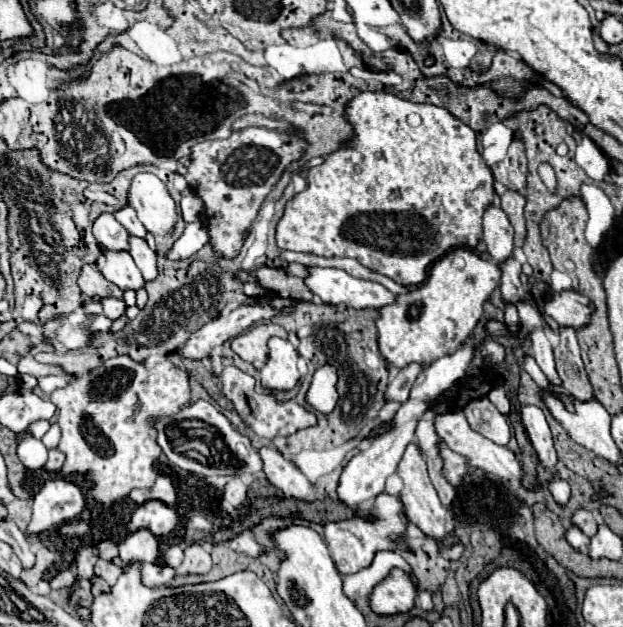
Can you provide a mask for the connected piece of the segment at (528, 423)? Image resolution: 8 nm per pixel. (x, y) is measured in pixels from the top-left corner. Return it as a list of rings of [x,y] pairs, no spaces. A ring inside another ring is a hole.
[[[522,405],[520,417],[522,417],[522,425],[526,427],[528,437],[538,453],[540,463],[546,469],[554,469],[556,467],[556,451],[552,447],[552,433],[550,433],[550,427],[546,423],[542,409],[536,405]]]

